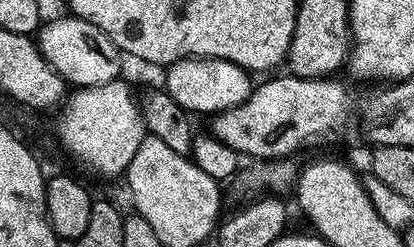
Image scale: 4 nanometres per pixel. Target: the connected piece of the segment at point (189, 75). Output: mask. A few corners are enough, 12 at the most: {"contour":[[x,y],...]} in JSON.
{"contour":[[188,56],[163,87],[206,118],[239,106],[255,87],[235,62]]}

